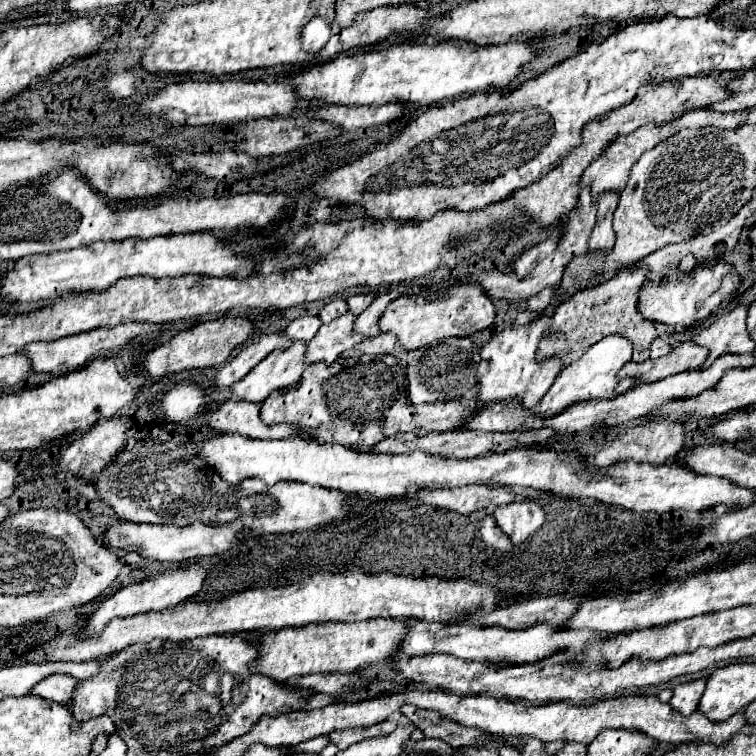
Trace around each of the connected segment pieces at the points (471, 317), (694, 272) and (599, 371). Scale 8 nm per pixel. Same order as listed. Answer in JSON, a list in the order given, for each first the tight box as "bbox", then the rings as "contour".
[{"bbox":[381,284,495,350],"contour":[[[461,284],[457,288],[447,288],[445,292],[437,292],[433,296],[425,296],[419,300],[399,298],[395,300],[381,316],[381,332],[397,334],[399,342],[405,350],[427,348],[433,342],[449,336],[471,336],[479,330],[487,330],[493,326],[495,306],[481,288],[475,284]]]},{"bbox":[637,264,741,326],"contour":[[[713,264],[713,266],[695,266],[687,272],[683,272],[679,266],[665,270],[663,280],[657,284],[647,278],[639,290],[639,302],[637,310],[651,322],[661,322],[661,324],[683,324],[683,326],[693,326],[701,320],[705,320],[711,312],[719,308],[719,304],[733,296],[735,290],[739,288],[741,278],[737,276],[735,268],[731,264]]]},{"bbox":[537,334,635,416],"contour":[[[613,334],[613,336],[605,336],[603,340],[599,340],[597,344],[593,344],[583,358],[579,358],[577,362],[565,366],[561,370],[561,374],[557,376],[557,380],[553,382],[553,386],[549,388],[549,392],[543,396],[543,400],[537,404],[537,410],[541,416],[555,416],[559,412],[563,412],[565,408],[569,408],[571,404],[579,402],[579,400],[601,400],[601,398],[613,398],[619,396],[619,392],[629,390],[635,382],[635,378],[619,378],[617,372],[631,360],[631,352],[633,352],[633,342]]]}]

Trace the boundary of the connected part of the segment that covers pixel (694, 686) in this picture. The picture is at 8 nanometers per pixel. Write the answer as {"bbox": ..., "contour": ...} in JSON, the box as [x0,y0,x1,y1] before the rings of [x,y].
{"bbox":[669,680,705,716],"contour":[[[691,680],[685,684],[677,684],[673,690],[673,698],[669,702],[669,706],[673,708],[673,712],[679,712],[683,716],[691,716],[697,710],[701,692],[705,690],[705,680]]]}

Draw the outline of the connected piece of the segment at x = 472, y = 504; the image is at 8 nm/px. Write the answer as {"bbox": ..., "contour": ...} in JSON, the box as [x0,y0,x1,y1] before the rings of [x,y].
{"bbox":[413,484,525,514],"contour":[[[475,484],[475,486],[461,486],[461,488],[425,490],[425,492],[417,492],[417,496],[413,498],[429,506],[455,510],[459,514],[471,514],[475,510],[487,510],[487,508],[493,510],[497,506],[523,500],[525,496],[519,496],[511,488],[491,488],[491,486]]]}

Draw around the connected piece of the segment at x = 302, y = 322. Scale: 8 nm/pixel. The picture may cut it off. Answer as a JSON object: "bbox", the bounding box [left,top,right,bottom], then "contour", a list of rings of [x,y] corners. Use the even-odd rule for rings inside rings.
{"bbox":[287,316,321,342],"contour":[[[299,316],[287,326],[287,336],[291,340],[305,340],[309,342],[321,326],[321,320],[317,316]]]}

